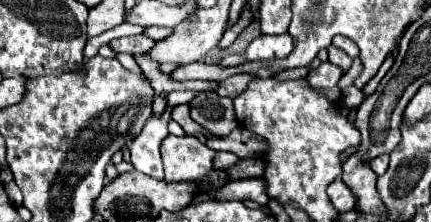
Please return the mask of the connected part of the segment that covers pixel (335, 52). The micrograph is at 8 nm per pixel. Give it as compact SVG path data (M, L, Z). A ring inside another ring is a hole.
M332 45L328 47L328 51L330 51L330 59L328 59L328 61L330 61L332 65L338 65L340 69L344 69L344 73L346 73L346 71L350 69L350 65L352 65L352 59L350 59L342 49L334 49Z

